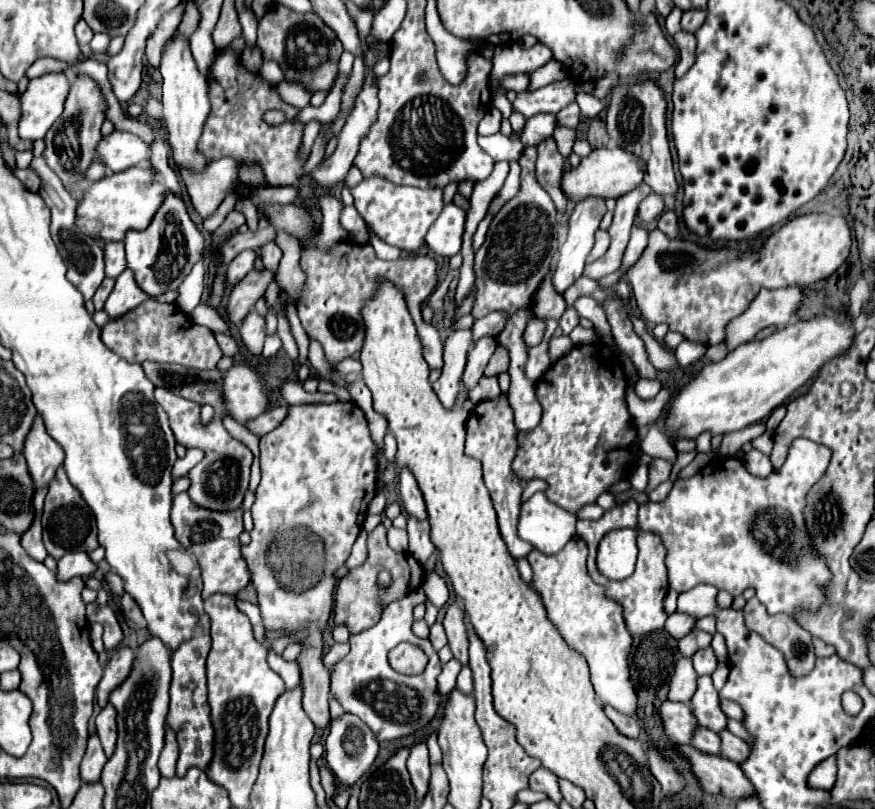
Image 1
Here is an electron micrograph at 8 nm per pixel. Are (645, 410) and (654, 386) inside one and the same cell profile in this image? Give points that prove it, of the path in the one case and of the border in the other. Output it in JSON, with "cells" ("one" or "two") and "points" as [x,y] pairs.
{"cells":"two","points":[[634,388],[635,393],[641,399],[651,400],[657,396],[657,393],[659,393],[662,387]]}

